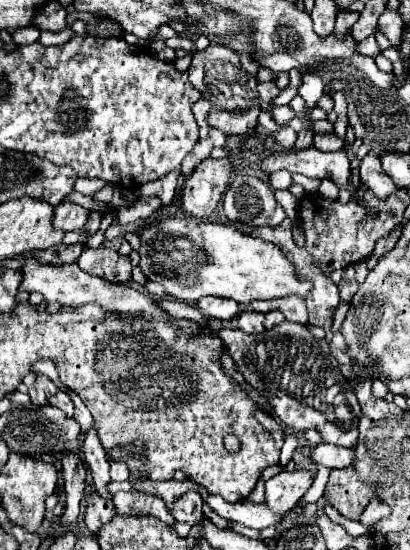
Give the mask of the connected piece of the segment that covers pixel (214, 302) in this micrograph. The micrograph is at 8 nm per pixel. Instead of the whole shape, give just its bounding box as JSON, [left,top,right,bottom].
[198,297,238,319]

